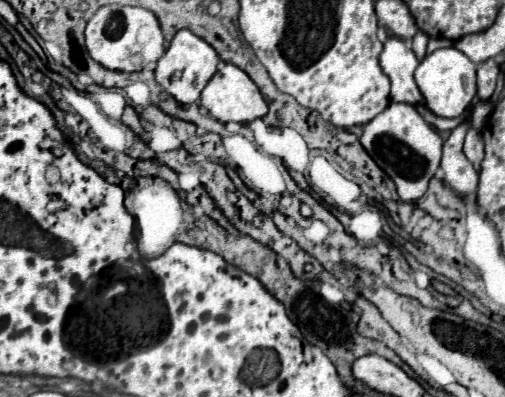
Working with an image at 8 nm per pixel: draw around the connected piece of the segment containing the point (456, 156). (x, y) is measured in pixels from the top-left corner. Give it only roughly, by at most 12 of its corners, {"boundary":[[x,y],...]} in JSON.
{"boundary":[[470,124],[452,130],[444,142],[440,168],[444,184],[456,192],[474,192],[478,172],[464,156]]}

